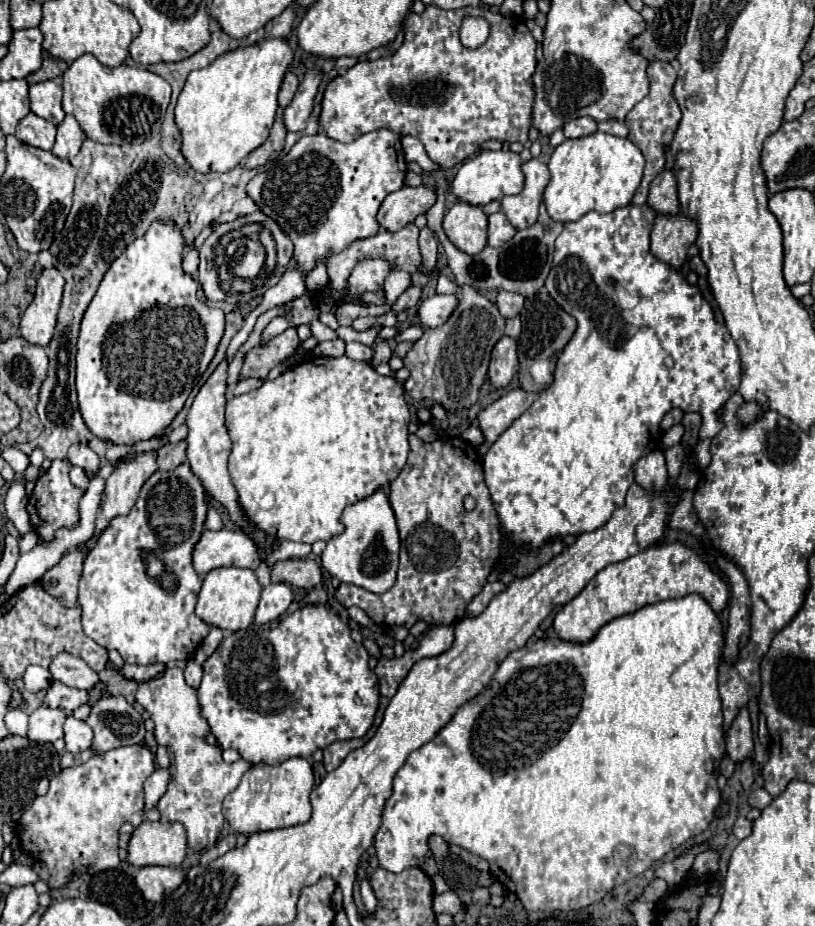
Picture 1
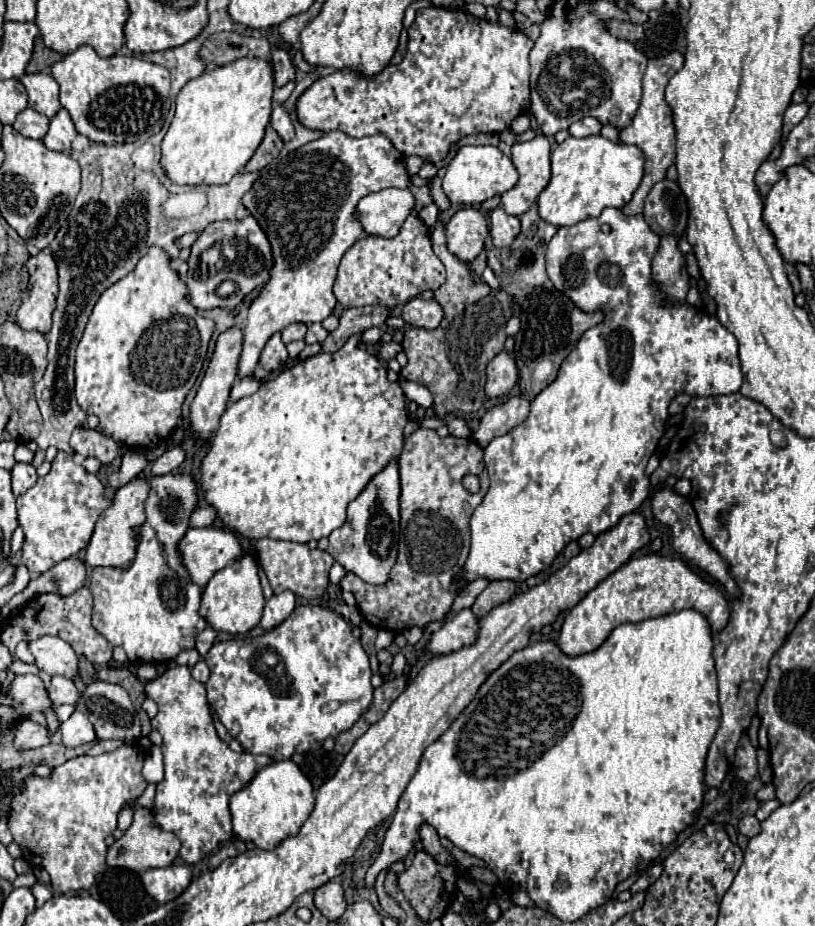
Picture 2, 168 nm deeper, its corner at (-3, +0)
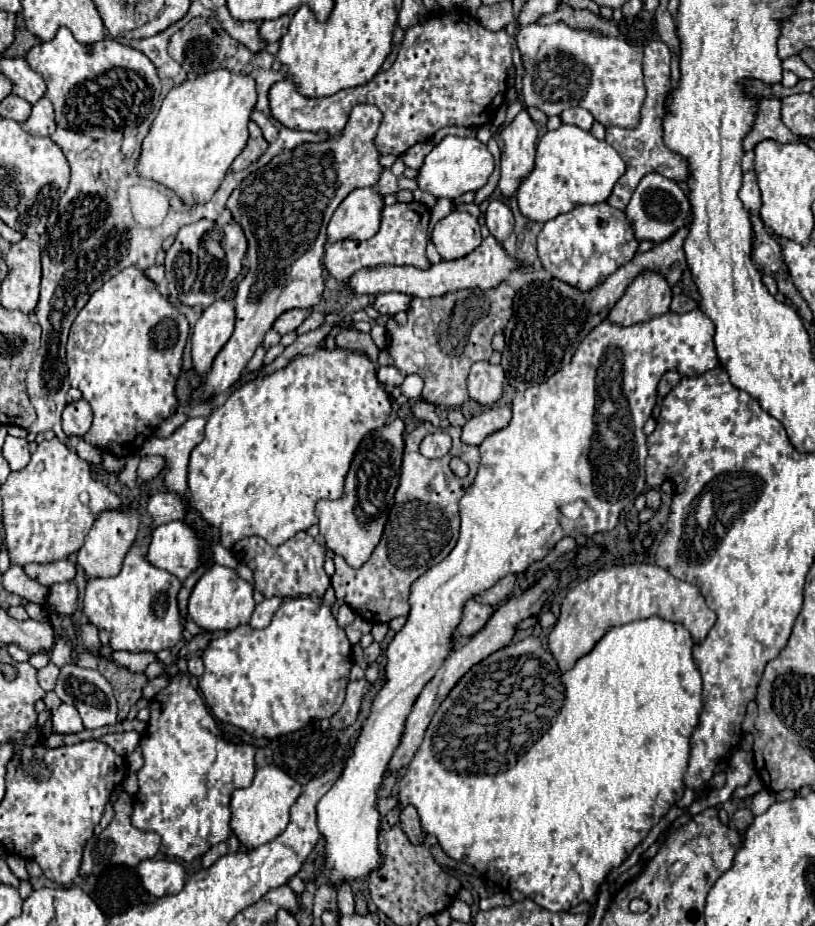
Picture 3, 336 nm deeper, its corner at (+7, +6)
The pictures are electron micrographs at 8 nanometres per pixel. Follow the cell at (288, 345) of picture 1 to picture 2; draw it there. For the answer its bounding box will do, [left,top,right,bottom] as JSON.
[281,324,307,344]

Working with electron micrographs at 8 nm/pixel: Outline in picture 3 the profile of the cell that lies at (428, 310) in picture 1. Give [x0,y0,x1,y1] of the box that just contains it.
[371,292,409,316]

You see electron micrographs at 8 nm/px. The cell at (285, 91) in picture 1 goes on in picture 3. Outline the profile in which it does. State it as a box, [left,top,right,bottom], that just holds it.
[215,6,263,52]

